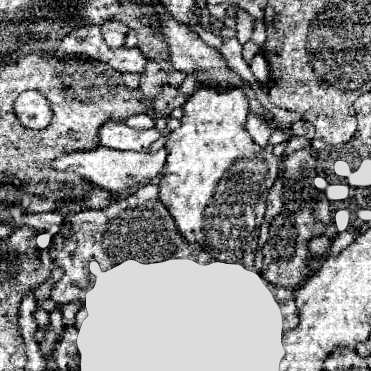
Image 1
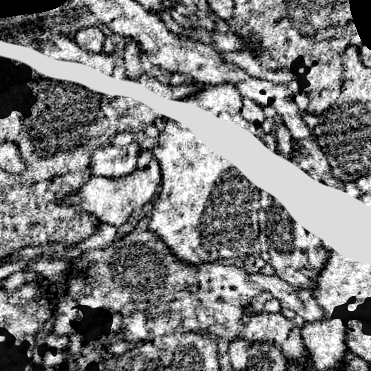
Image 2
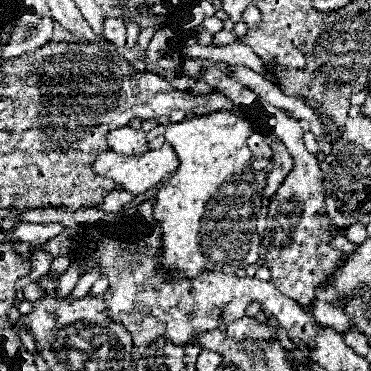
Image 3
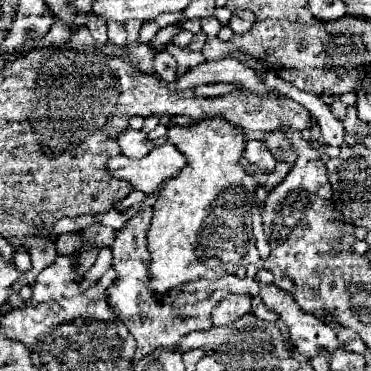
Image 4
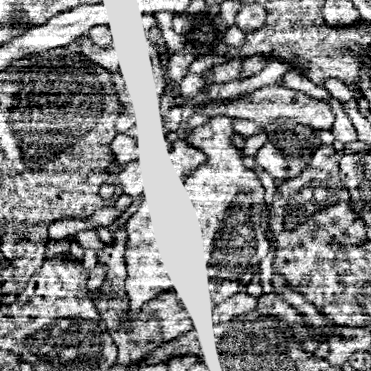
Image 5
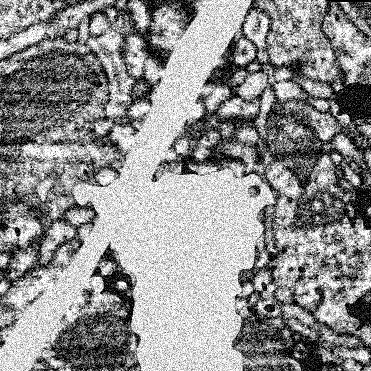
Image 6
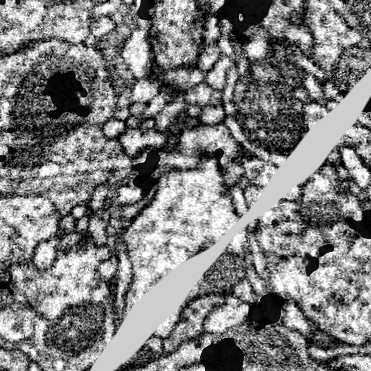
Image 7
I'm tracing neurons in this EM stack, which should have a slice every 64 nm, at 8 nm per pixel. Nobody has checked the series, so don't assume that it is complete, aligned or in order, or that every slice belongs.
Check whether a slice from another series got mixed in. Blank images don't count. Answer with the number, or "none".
none

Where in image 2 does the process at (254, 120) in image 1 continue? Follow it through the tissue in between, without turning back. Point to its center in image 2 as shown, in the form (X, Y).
(253, 111)

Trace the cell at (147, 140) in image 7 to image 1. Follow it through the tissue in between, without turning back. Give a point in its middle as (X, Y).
(117, 136)

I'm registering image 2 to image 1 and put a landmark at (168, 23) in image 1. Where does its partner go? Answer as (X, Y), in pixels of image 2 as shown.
(142, 18)

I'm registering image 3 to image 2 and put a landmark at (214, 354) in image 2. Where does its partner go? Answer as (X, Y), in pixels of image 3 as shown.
(183, 354)

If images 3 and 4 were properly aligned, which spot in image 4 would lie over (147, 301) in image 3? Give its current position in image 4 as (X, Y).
(147, 301)

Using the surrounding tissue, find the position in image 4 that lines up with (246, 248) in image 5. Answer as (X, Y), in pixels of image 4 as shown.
(234, 252)

